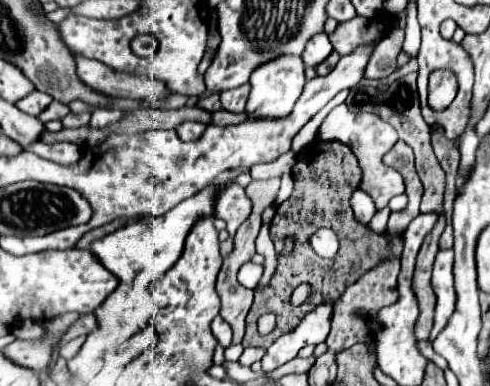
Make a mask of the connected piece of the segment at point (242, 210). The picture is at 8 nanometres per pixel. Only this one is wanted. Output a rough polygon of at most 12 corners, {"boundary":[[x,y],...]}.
{"boundary":[[237,183],[219,195],[215,215],[227,223],[231,249],[233,233],[251,215],[251,199]]}

